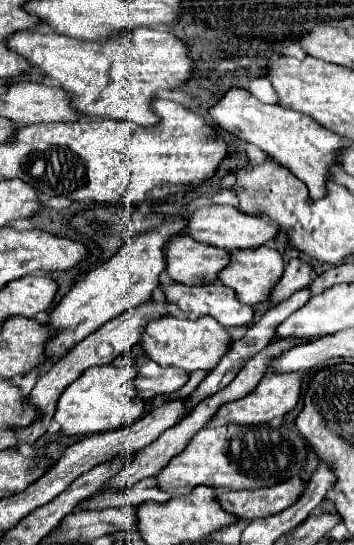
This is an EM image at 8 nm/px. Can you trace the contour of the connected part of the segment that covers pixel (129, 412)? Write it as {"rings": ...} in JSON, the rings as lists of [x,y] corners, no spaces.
{"rings":[[[103,365],[103,367],[91,367],[89,371],[83,371],[81,377],[71,383],[59,397],[55,417],[61,425],[63,435],[93,435],[93,433],[103,433],[117,429],[121,425],[129,425],[137,421],[145,409],[145,403],[139,399],[133,379],[137,375],[137,369],[133,365],[127,367],[113,367],[113,365]]]}

